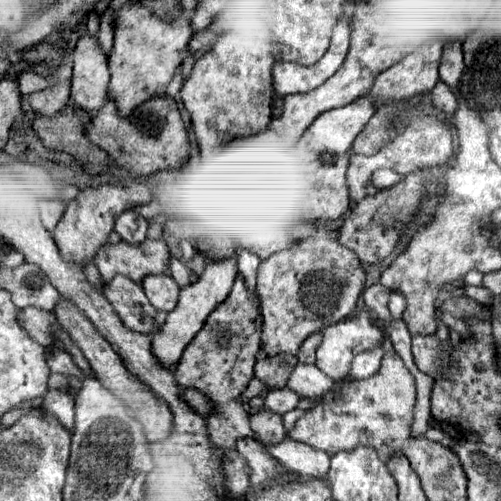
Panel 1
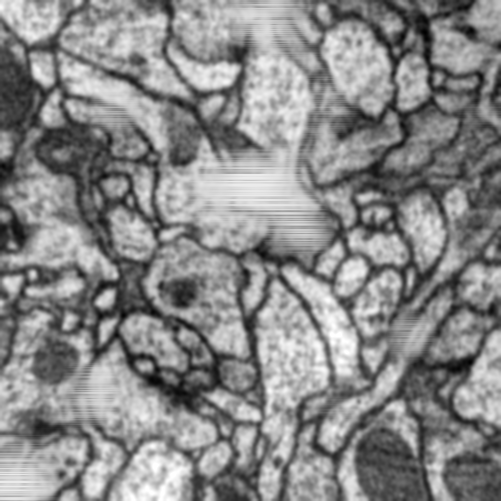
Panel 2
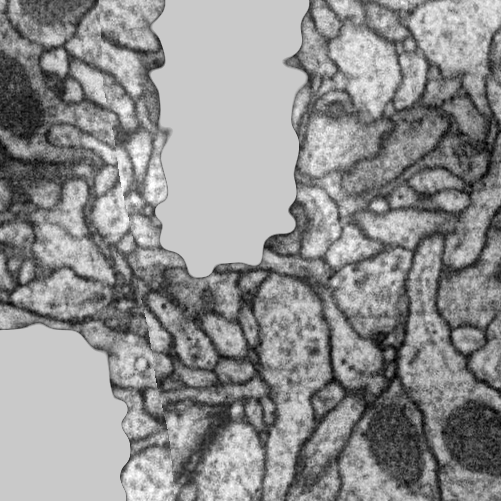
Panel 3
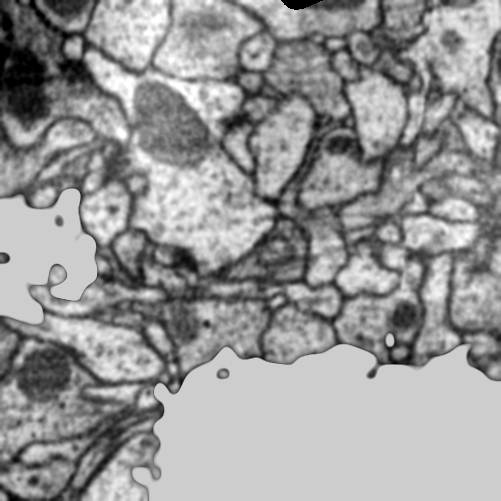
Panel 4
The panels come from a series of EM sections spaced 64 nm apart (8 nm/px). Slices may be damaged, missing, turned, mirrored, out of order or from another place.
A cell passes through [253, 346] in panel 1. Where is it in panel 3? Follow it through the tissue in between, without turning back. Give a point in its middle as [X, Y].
[295, 339]

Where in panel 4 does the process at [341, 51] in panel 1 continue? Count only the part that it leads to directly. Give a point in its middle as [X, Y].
[199, 198]

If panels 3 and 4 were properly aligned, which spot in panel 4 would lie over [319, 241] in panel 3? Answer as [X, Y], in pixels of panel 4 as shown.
[324, 268]

